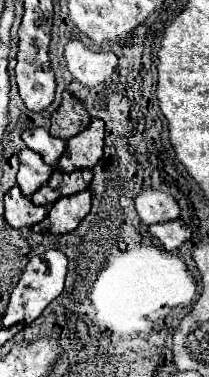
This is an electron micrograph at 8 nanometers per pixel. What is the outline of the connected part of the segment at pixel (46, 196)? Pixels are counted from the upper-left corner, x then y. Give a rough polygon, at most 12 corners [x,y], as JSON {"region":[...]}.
{"region":[[56,170],[32,196],[36,206],[86,190],[90,170]]}

